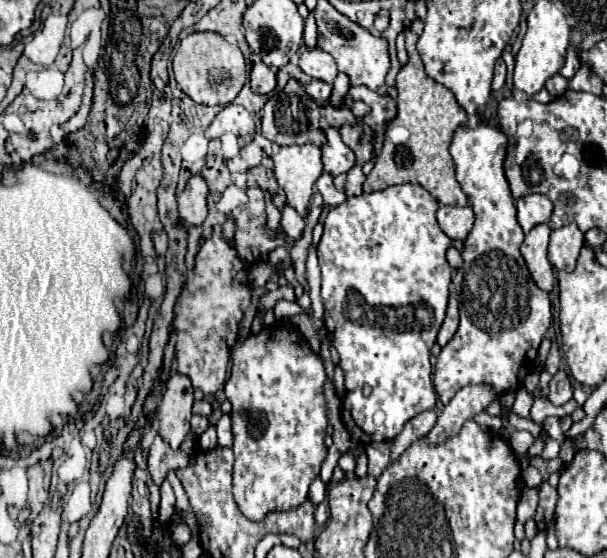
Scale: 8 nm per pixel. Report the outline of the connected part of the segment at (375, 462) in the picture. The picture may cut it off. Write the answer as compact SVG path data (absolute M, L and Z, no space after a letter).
M371 443L365 447L365 453L367 453L367 461L369 461L369 471L367 475L371 477L379 477L381 471L387 467L387 463L391 461L389 457L389 443Z

